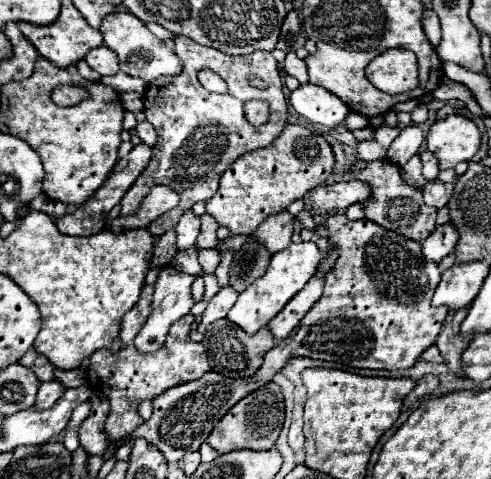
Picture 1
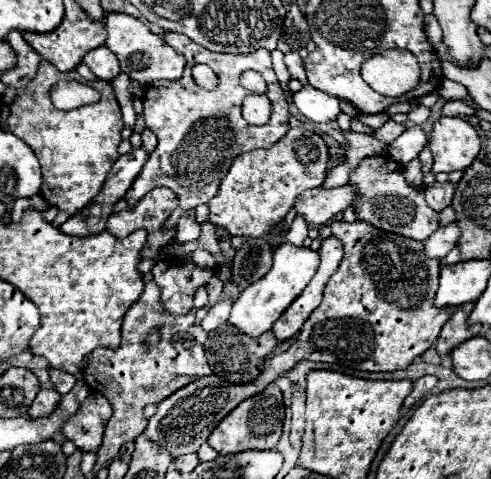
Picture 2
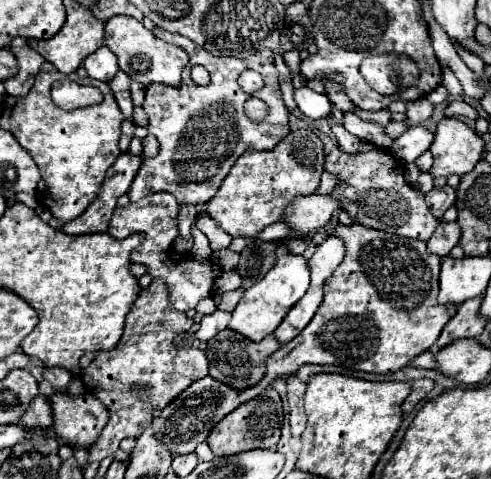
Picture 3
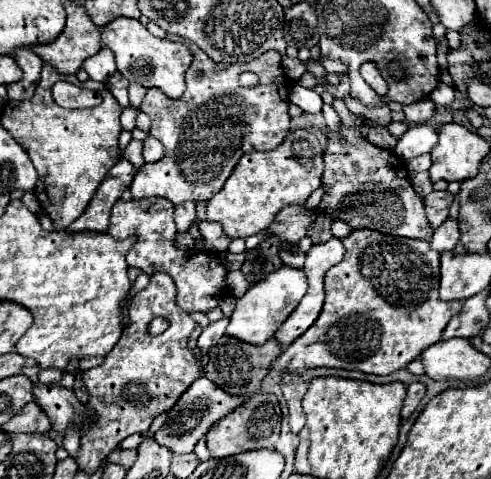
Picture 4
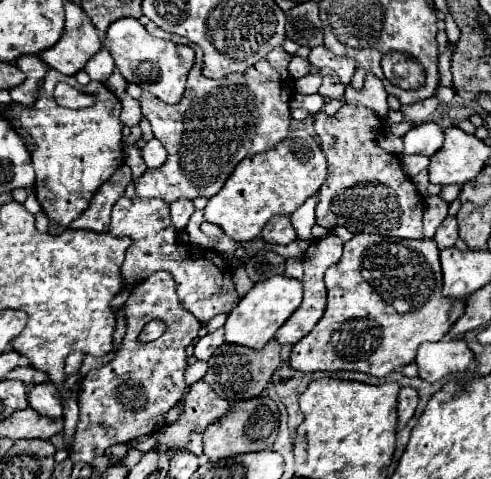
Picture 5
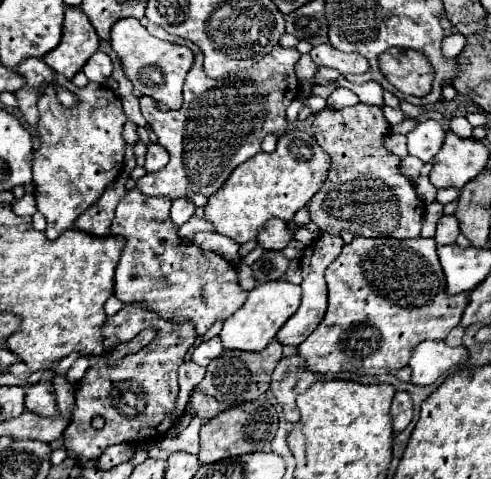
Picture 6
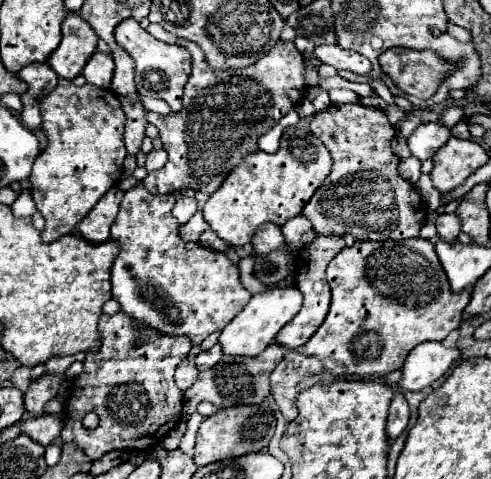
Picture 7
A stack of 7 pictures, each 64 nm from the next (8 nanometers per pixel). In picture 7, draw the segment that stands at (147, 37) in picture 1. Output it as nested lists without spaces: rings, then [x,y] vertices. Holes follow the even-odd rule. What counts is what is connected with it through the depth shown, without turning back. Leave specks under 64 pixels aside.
[[[128,18],[116,26],[116,42],[134,58],[136,62],[136,88],[142,96],[152,96],[168,102],[172,112],[178,112],[182,108],[182,92],[190,78],[192,66],[190,66],[190,52],[182,46],[158,42],[154,36],[150,36],[136,20]]]

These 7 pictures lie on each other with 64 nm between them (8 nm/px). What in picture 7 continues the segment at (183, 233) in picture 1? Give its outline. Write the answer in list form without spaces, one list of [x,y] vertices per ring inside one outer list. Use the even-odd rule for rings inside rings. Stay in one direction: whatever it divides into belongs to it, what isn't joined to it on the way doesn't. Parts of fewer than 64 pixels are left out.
[[[180,196],[178,202],[176,202],[176,206],[174,206],[174,210],[172,210],[172,214],[176,216],[176,220],[178,220],[180,224],[186,224],[186,222],[194,216],[196,210],[198,210],[198,208],[196,208],[196,200],[194,200],[194,198]]]

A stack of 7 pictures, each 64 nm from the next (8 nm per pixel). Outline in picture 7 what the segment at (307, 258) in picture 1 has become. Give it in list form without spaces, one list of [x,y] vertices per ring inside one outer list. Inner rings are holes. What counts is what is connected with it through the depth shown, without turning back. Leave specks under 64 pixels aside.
[[[272,288],[262,294],[254,294],[246,308],[220,332],[218,344],[222,352],[228,356],[258,356],[264,352],[268,344],[272,344],[274,336],[300,312],[302,294],[298,288]]]

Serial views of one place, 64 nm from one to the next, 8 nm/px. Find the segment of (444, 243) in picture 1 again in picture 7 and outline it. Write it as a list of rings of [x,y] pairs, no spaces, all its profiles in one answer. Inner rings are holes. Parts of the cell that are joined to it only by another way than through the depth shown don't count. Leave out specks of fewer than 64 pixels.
[[[440,214],[436,218],[436,228],[438,228],[438,238],[452,242],[460,234],[460,218],[456,214]]]

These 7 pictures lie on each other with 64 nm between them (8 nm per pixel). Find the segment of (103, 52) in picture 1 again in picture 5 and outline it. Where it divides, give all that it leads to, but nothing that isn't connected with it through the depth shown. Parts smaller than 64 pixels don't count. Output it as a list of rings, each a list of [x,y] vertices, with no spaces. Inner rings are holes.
[[[102,48],[98,54],[94,54],[86,66],[84,66],[86,74],[92,78],[92,80],[98,80],[98,82],[106,82],[108,76],[114,72],[114,60],[110,56],[110,52],[106,48]]]

